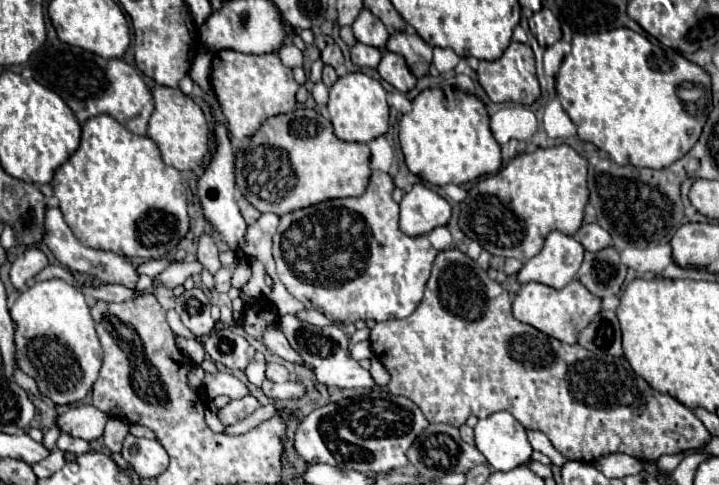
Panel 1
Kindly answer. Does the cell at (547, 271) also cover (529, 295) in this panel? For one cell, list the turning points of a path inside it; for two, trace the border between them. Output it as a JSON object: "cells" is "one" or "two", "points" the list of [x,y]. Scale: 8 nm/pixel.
{"cells":"two","points":[[518,285],[537,282],[549,285],[549,287],[553,287],[553,289],[563,289],[563,287],[566,287],[571,281],[576,280]]}

